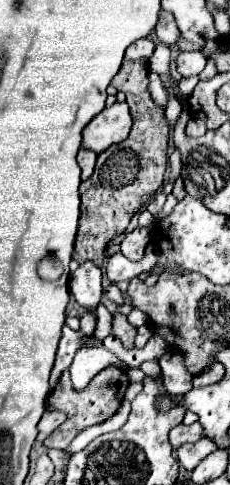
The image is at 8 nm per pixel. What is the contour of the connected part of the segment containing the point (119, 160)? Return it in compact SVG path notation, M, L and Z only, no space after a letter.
M139 59L123 63L119 73L111 81L117 87L117 91L123 91L127 95L127 103L131 107L133 117L133 129L125 141L111 145L109 149L99 153L91 179L81 183L81 219L73 251L73 259L79 265L91 261L102 268L109 241L127 229L131 217L155 197L155 193L165 181L165 147L169 145L169 125L165 121L165 109L153 101L147 89L147 77L149 61Z

